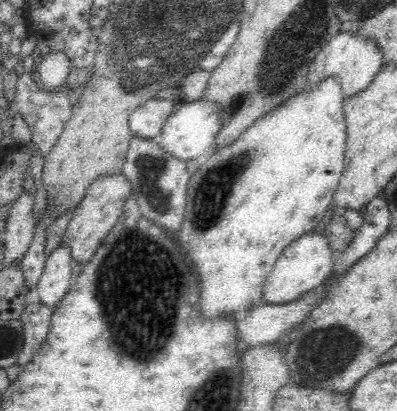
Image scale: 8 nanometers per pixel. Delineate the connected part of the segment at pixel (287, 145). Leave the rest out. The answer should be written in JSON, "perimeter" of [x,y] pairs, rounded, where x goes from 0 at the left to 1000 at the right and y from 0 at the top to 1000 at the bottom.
{"perimeter":[[[841,185],[814,190],[793,209],[768,209],[693,258],[683,277],[662,277],[622,307],[592,345],[542,358],[531,380],[479,426],[461,540],[443,584],[471,633],[486,637],[506,689],[501,740],[516,776],[549,766],[594,774],[605,757],[647,740],[670,674],[718,601],[758,569],[804,552],[866,411],[874,326],[866,238],[859,202]]]}

